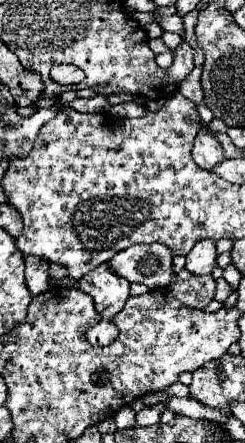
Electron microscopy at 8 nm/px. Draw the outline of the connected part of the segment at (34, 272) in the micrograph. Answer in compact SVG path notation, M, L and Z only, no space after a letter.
M25 256L25 284L33 296L49 290L51 276L47 270L49 270L47 260L39 256Z

